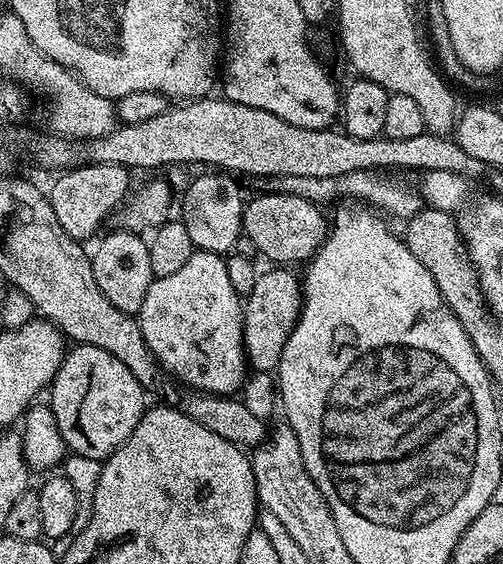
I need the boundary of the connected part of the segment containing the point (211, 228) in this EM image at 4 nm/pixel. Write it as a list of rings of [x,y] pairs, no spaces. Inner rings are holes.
[[[204,171],[188,185],[184,202],[180,205],[179,220],[183,221],[193,246],[199,251],[210,251],[221,255],[231,254],[236,240],[244,228],[246,197],[240,194],[240,185],[235,176],[224,171]]]

